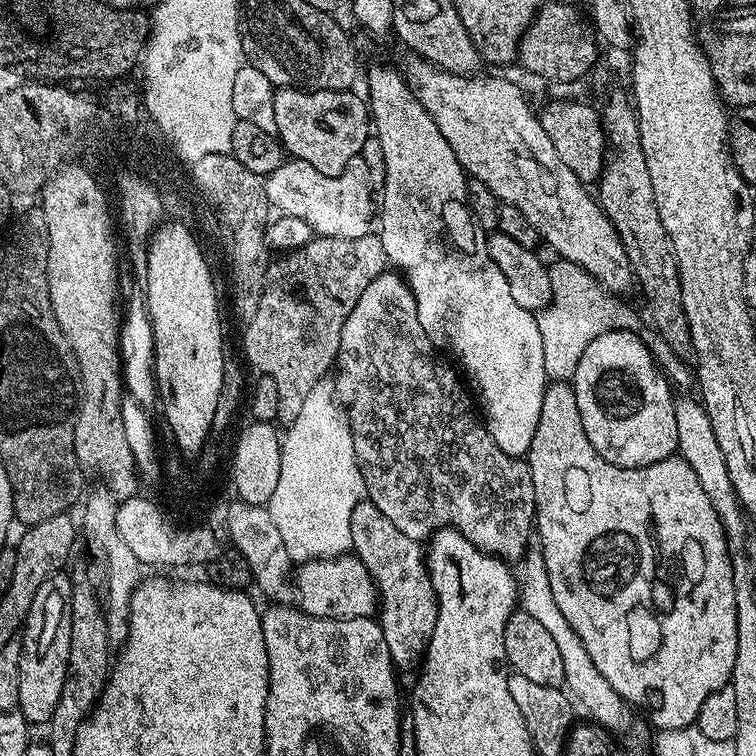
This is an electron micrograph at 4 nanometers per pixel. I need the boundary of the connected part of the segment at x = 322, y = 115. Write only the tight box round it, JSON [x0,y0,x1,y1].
[274,87,370,176]

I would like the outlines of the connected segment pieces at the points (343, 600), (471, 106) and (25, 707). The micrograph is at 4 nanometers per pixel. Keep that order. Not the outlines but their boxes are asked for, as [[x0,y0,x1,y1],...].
[[294,554,378,620],[406,58,633,294],[18,571,73,725]]

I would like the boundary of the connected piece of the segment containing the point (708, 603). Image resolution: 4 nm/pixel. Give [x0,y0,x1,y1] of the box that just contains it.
[526,382,738,730]

